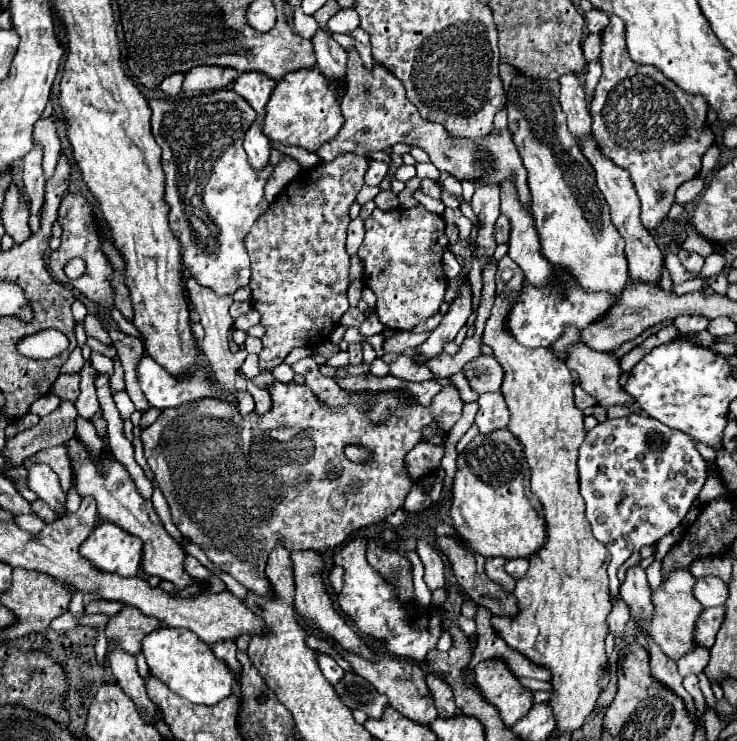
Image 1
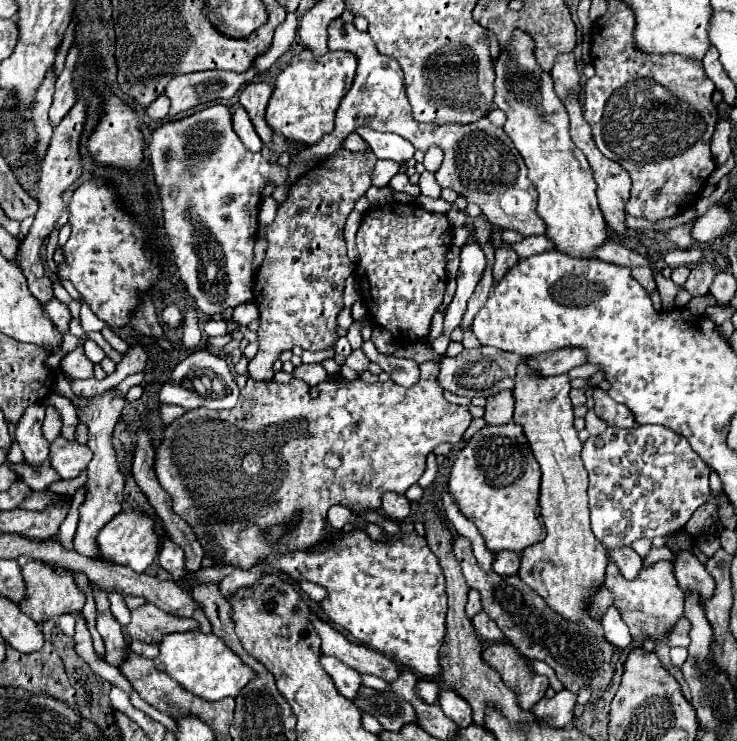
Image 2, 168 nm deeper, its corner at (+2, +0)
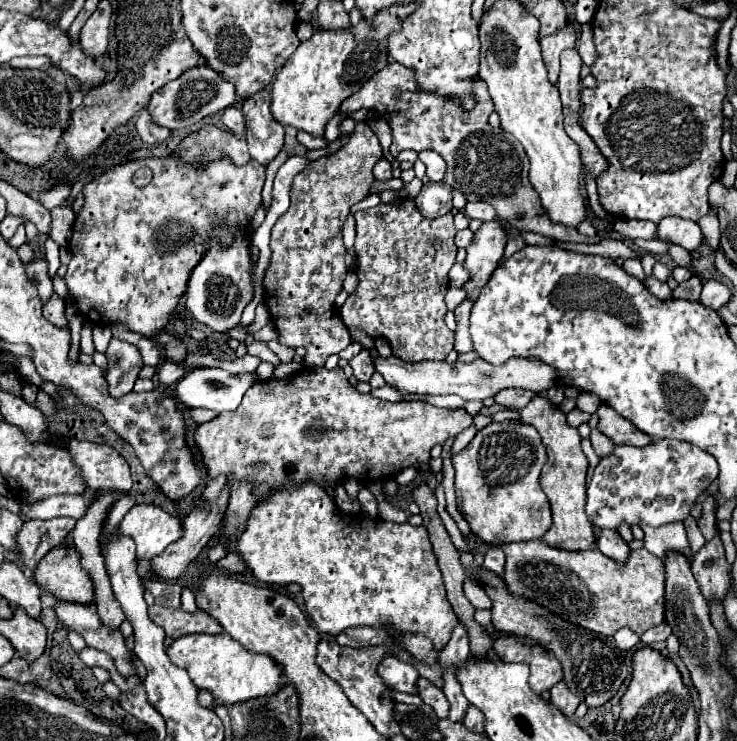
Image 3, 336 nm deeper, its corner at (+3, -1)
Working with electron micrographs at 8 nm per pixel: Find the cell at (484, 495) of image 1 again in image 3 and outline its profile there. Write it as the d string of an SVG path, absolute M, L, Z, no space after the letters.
M521 421L489 423L453 457L457 509L471 531L487 545L507 545L541 539L551 527L549 501L539 487L539 473L547 463L539 433Z

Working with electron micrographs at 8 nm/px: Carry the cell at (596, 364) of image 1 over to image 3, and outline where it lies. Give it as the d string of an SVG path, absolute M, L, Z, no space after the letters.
M601 403L597 409L597 415L599 415L597 429L601 433L605 433L613 443L629 443L629 445L637 445L637 447L651 443L649 435L645 435L637 427L633 427L633 423L623 419L613 407L607 407L605 403Z

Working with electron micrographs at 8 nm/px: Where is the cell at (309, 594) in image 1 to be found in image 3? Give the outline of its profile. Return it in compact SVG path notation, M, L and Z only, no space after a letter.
M385 655L377 663L377 675L383 679L385 685L401 691L401 693L417 693L415 681L419 673L409 665L399 661L395 655Z

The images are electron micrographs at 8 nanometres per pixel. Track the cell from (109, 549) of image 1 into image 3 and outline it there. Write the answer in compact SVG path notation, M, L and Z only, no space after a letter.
M135 505L129 509L129 513L121 519L119 523L119 535L131 537L137 545L137 561L151 561L153 557L157 557L159 553L165 551L165 547L169 543L173 543L175 539L179 539L181 535L181 521L169 513L165 513L163 509L155 507L155 505Z

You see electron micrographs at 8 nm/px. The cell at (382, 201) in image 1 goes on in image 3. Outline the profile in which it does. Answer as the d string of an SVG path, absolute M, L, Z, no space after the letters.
M379 159L377 165L373 167L373 175L377 181L387 181L393 177L393 169L391 169L391 163L387 159Z

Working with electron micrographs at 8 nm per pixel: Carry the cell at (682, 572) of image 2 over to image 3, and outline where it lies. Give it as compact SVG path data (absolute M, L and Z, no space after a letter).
M671 523L667 527L641 527L645 531L645 549L661 559L667 559L667 551L679 551L683 557L693 561L693 551L687 541L683 523Z

